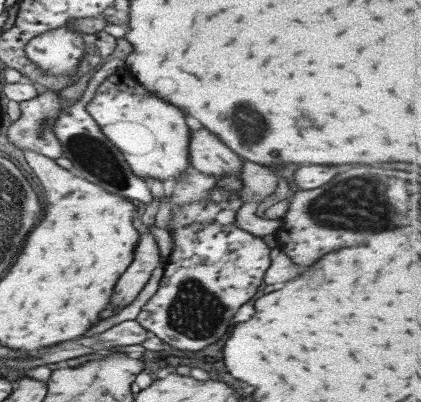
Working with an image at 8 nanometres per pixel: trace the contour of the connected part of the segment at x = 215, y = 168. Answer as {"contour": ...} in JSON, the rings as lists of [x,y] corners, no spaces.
{"contour":[[[205,127],[191,130],[189,161],[199,172],[217,176],[217,179],[223,176],[240,178],[243,168],[243,158]]]}

